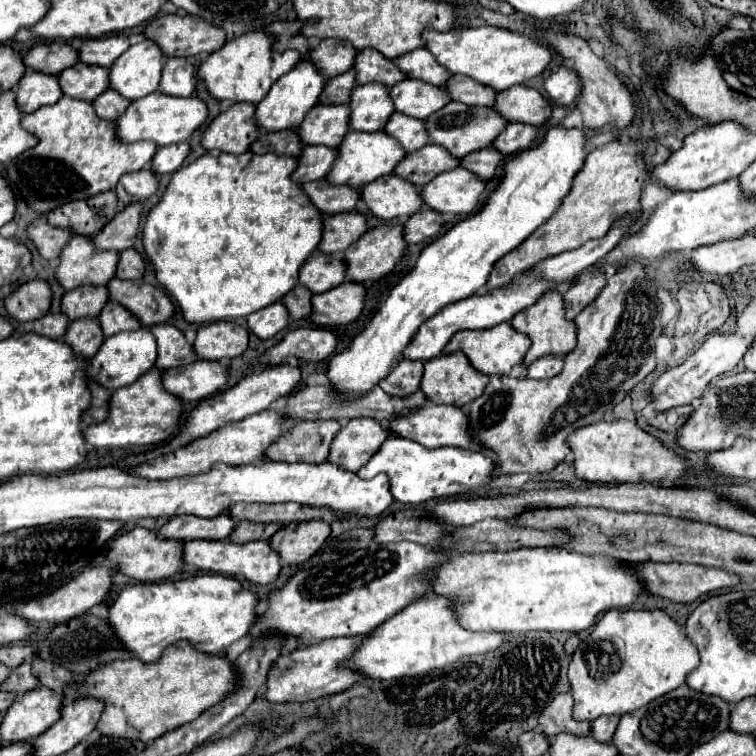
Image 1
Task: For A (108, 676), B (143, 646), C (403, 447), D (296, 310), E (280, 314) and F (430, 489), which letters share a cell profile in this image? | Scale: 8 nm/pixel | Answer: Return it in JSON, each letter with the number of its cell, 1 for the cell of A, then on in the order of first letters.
{"A":1,"B":2,"C":3,"D":4,"E":5,"F":3}

